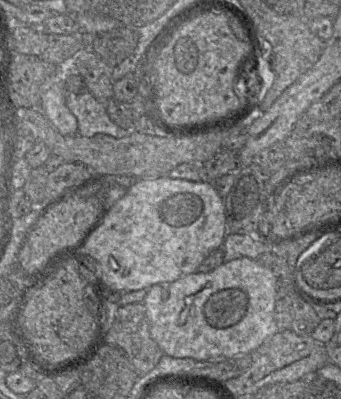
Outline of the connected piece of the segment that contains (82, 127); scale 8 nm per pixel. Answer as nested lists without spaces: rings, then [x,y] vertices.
[[[89,91],[83,94],[67,93],[66,105],[77,119],[79,136],[105,134],[114,138],[123,138],[135,132],[116,125],[106,112],[105,102],[96,99]]]

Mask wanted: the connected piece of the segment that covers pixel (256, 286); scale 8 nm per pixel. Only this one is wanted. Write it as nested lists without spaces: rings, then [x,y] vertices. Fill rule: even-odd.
[[[237,258],[222,263],[211,272],[194,272],[169,284],[155,284],[147,290],[143,300],[152,339],[163,354],[195,361],[228,359],[251,354],[267,338],[278,331],[274,311],[277,277],[257,259]]]

